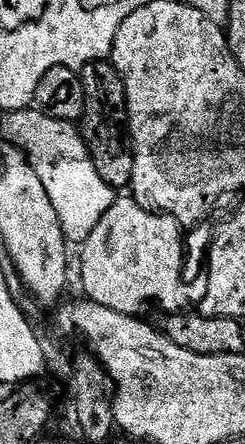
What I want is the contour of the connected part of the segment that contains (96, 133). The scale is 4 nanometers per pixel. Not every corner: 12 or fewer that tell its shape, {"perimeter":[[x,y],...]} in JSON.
{"perimeter":[[83,65],[80,132],[100,179],[129,190],[134,166],[124,79]]}

